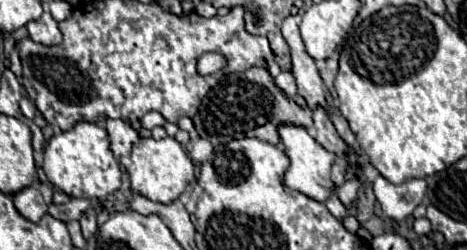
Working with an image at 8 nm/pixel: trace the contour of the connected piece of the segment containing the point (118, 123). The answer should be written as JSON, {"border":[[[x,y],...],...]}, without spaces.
{"border":[[[108,119],[106,121],[106,131],[110,135],[110,145],[112,145],[112,151],[114,151],[116,157],[130,155],[130,149],[134,145],[134,141],[140,139],[138,131],[134,131],[122,119]]]}

